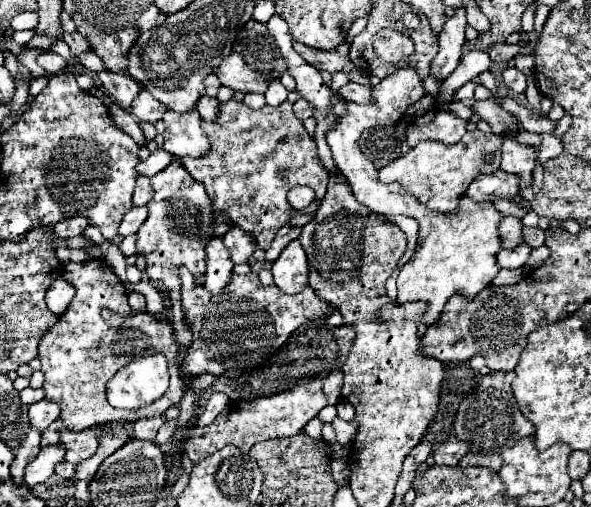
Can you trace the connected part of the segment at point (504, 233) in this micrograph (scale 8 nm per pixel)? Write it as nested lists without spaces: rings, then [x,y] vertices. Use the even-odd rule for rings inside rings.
[[[504,217],[500,221],[500,239],[504,249],[514,249],[522,243],[522,221],[518,217]]]

